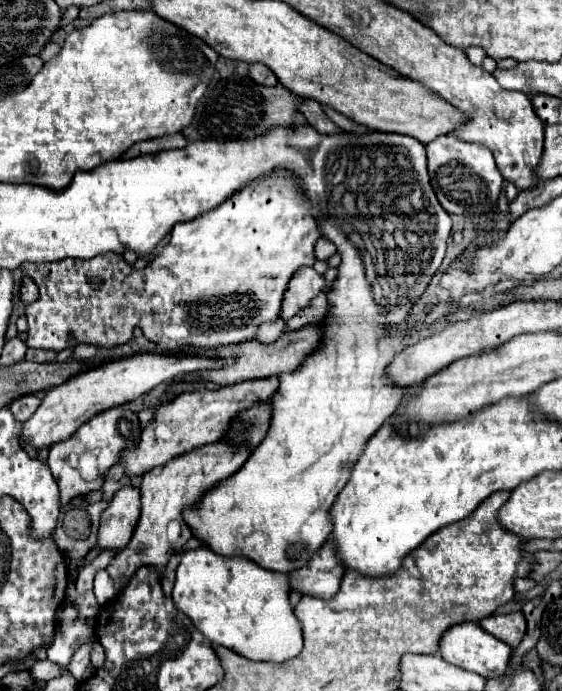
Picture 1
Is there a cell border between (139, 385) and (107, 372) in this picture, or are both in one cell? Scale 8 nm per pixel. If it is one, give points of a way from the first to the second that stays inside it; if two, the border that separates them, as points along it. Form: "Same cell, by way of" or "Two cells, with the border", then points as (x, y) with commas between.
Same cell, by way of (122, 385)

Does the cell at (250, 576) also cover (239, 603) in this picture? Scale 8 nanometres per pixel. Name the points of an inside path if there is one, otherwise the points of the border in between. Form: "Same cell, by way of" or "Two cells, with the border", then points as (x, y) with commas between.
Same cell, by way of (245, 590)

